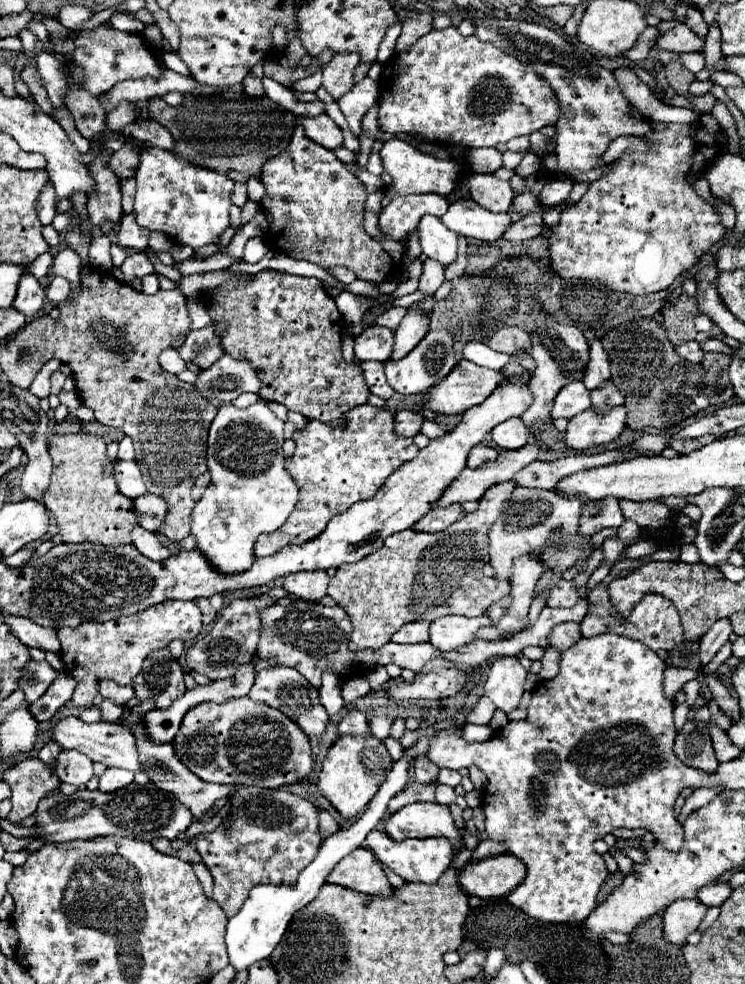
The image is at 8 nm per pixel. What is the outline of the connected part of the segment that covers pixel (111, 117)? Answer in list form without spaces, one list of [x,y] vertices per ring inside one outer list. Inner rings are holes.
[[[120,103],[112,113],[106,115],[106,133],[122,133],[122,129],[132,121],[134,117],[134,105],[132,103]]]

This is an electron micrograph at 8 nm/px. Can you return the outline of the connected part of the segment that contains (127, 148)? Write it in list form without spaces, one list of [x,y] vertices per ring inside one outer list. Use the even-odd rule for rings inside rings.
[[[126,143],[122,149],[115,152],[109,162],[109,168],[119,177],[134,177],[140,161],[140,149],[131,143]]]

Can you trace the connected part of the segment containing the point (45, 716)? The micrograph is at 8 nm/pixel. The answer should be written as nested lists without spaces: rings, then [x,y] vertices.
[[[66,673],[58,675],[58,679],[50,685],[50,689],[36,701],[36,703],[26,703],[30,713],[36,717],[36,721],[50,721],[52,715],[70,701],[72,691],[74,691],[76,681],[72,677],[68,677]]]

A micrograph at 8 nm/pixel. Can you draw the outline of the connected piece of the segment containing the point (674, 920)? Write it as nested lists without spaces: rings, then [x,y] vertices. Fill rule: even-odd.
[[[698,899],[674,901],[664,913],[664,941],[678,947],[686,945],[686,937],[698,929],[706,911]]]

